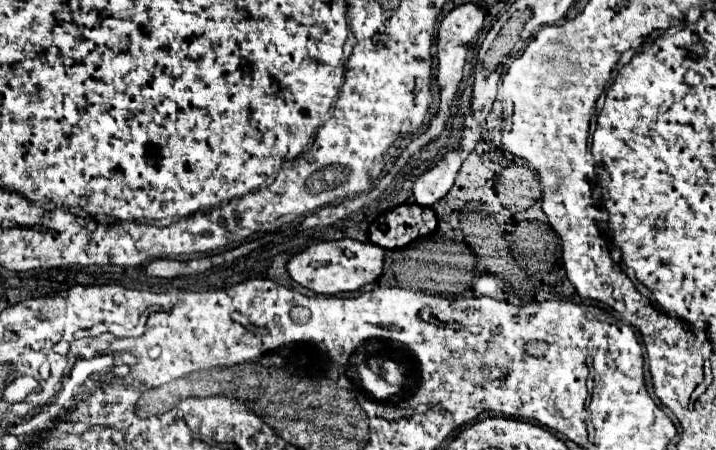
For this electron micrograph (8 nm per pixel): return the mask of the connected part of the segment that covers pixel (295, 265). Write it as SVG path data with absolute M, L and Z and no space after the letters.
M352 238L314 244L304 252L296 254L288 262L288 272L292 280L296 280L298 284L316 294L326 294L326 296L360 290L362 286L374 282L382 274L382 268L384 268L384 250L372 242L364 244Z

